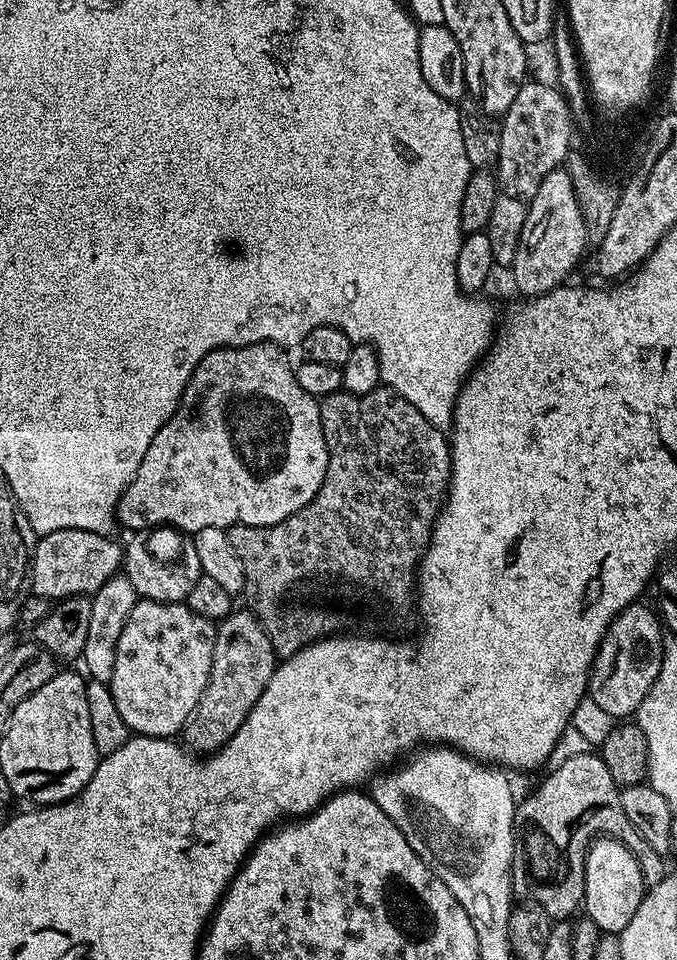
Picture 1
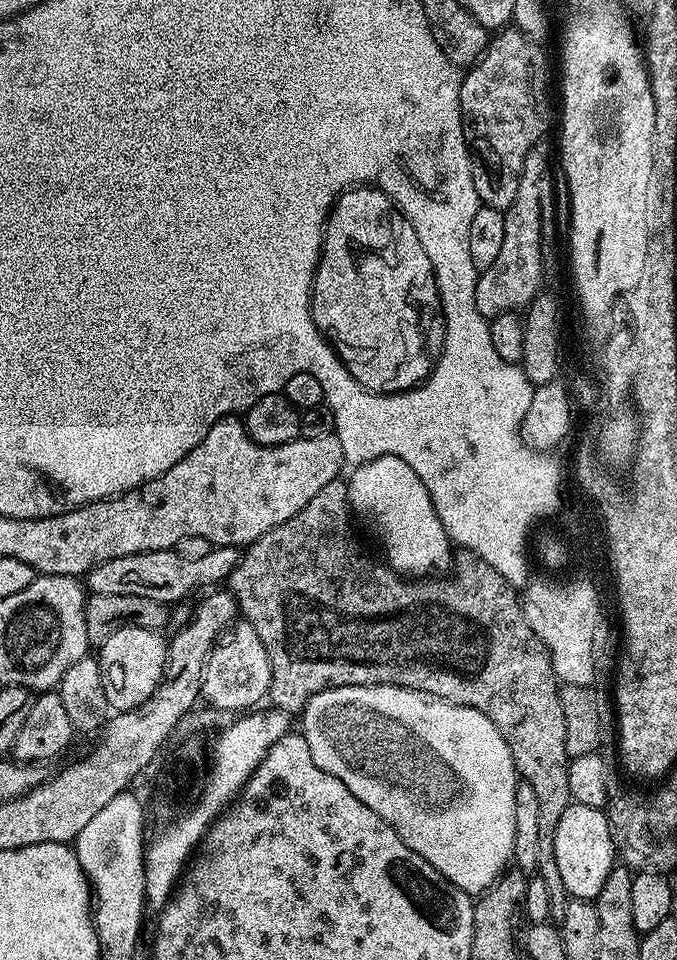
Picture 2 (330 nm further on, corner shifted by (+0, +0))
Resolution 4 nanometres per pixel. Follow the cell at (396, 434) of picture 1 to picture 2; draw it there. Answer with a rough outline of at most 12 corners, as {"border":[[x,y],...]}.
{"border":[[326,482],[227,591],[289,714],[393,684],[486,714],[538,794],[550,917],[561,685],[517,589],[401,578]]}

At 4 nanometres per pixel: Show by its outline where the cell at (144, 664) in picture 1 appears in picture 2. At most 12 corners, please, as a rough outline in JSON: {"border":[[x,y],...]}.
{"border":[[123,628],[99,645],[109,709],[132,712],[164,681],[168,640]]}

